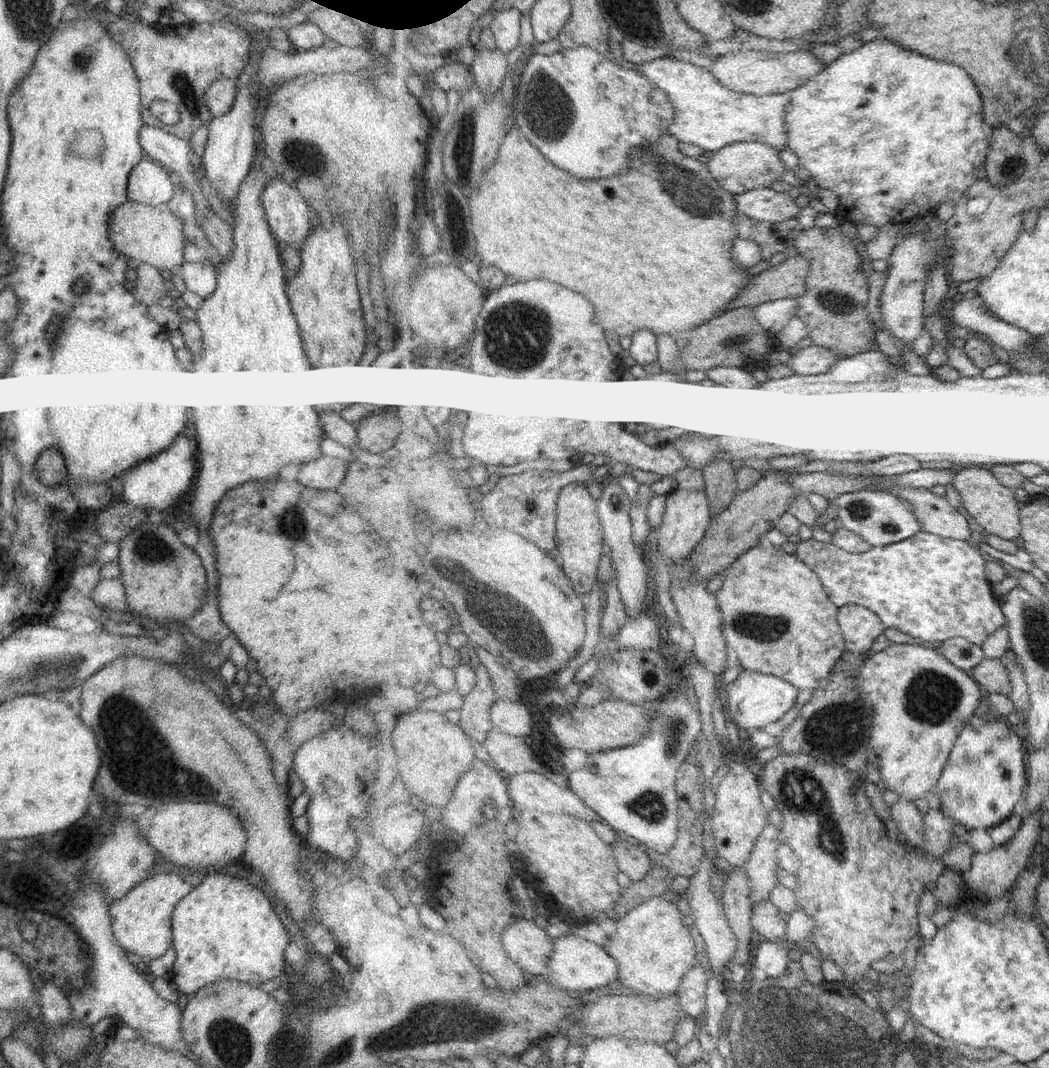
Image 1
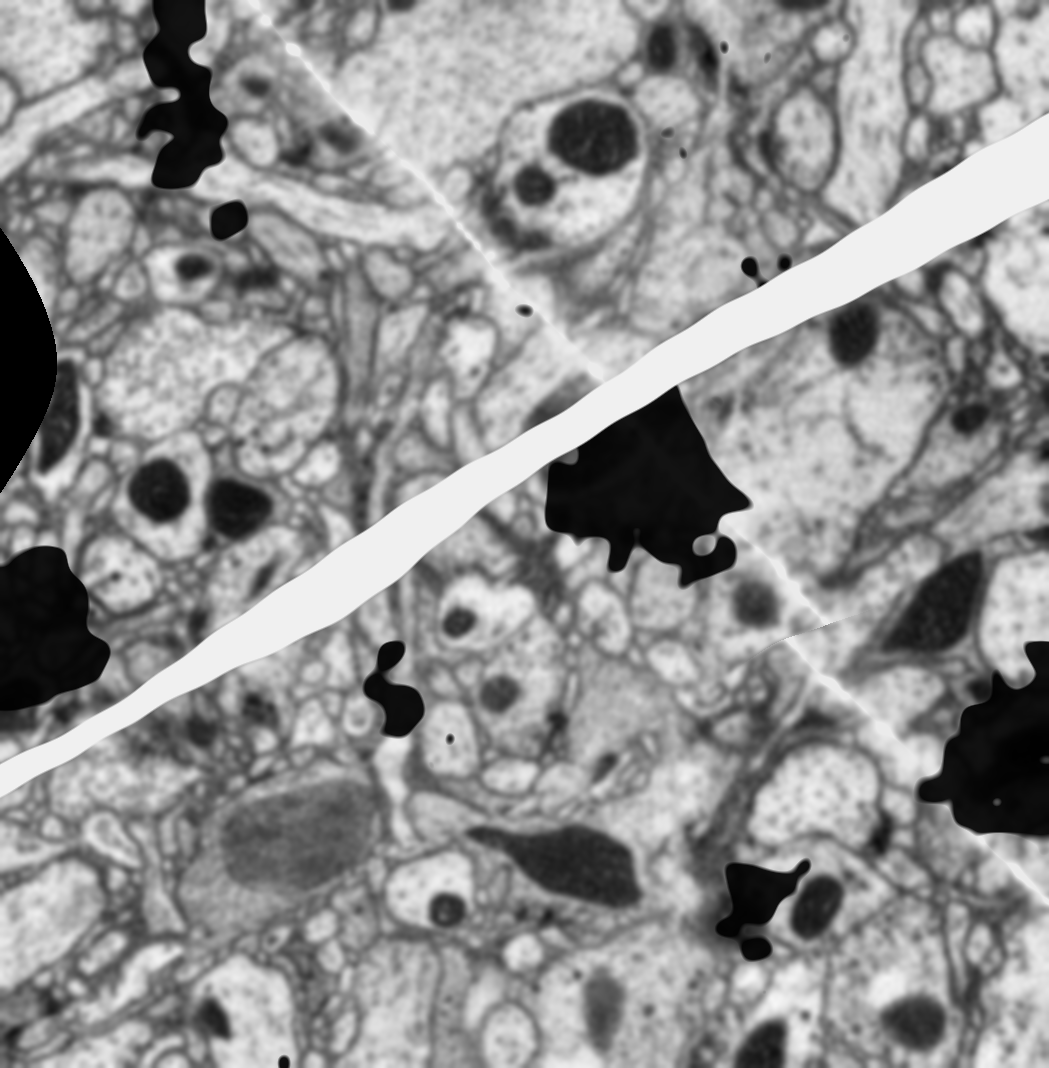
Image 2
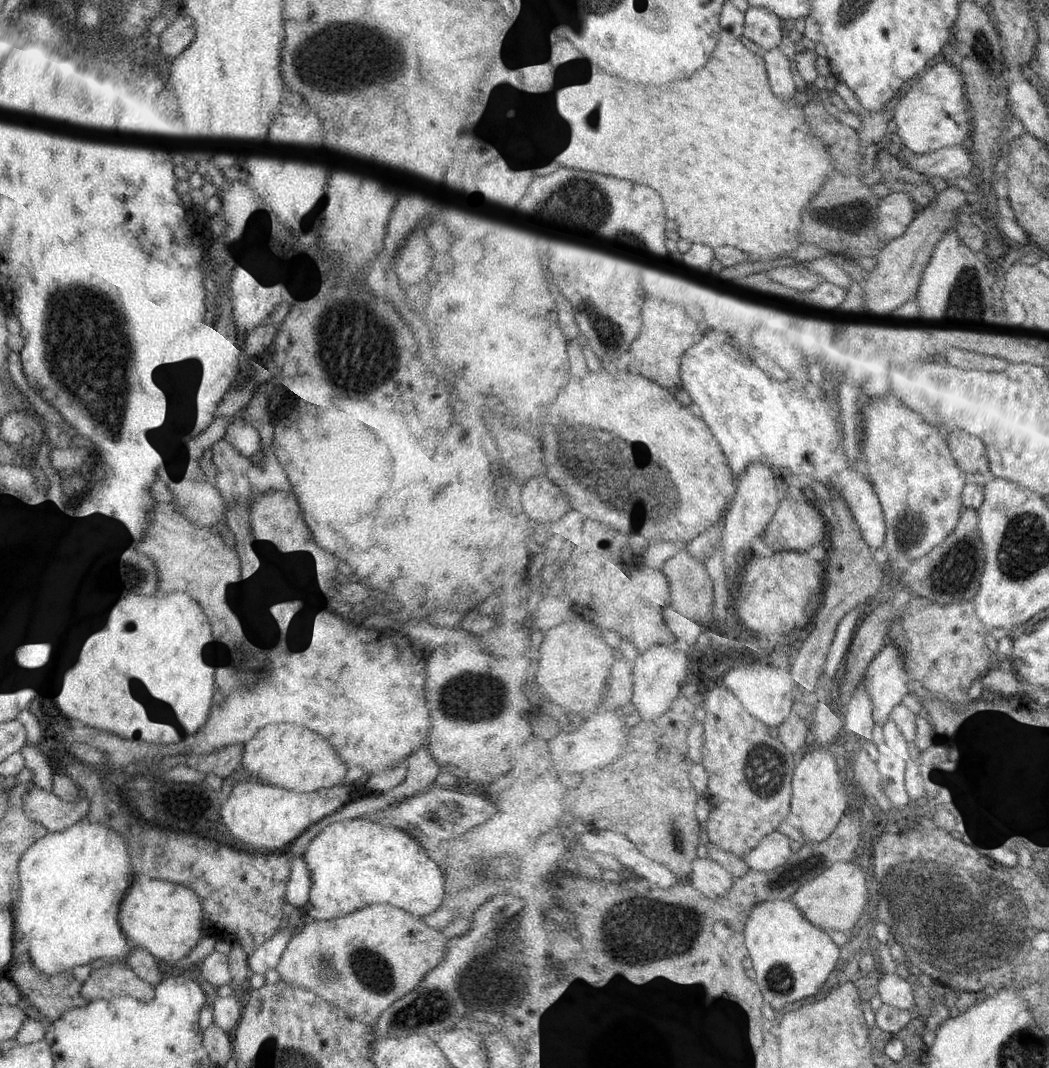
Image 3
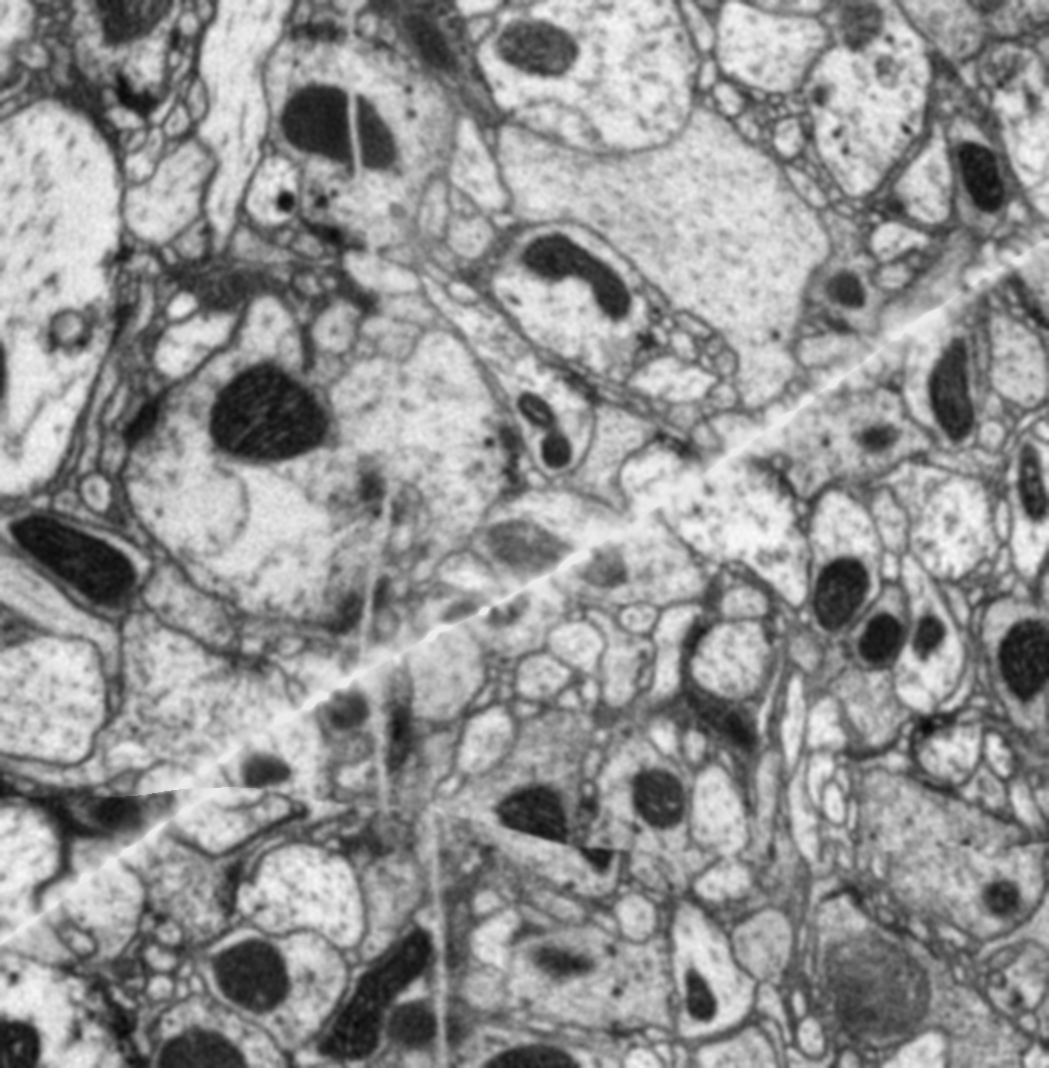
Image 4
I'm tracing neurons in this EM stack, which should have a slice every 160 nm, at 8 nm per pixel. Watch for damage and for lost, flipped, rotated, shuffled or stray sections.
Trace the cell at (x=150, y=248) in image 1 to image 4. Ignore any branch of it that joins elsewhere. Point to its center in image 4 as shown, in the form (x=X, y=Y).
(x=172, y=197)

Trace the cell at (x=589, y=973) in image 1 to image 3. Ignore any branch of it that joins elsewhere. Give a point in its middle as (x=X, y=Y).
(x=773, y=852)

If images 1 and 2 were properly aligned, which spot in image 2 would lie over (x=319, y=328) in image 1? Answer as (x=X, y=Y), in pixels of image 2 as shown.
(x=807, y=134)

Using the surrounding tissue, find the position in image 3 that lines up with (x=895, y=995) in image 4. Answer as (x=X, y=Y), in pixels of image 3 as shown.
(x=984, y=931)

